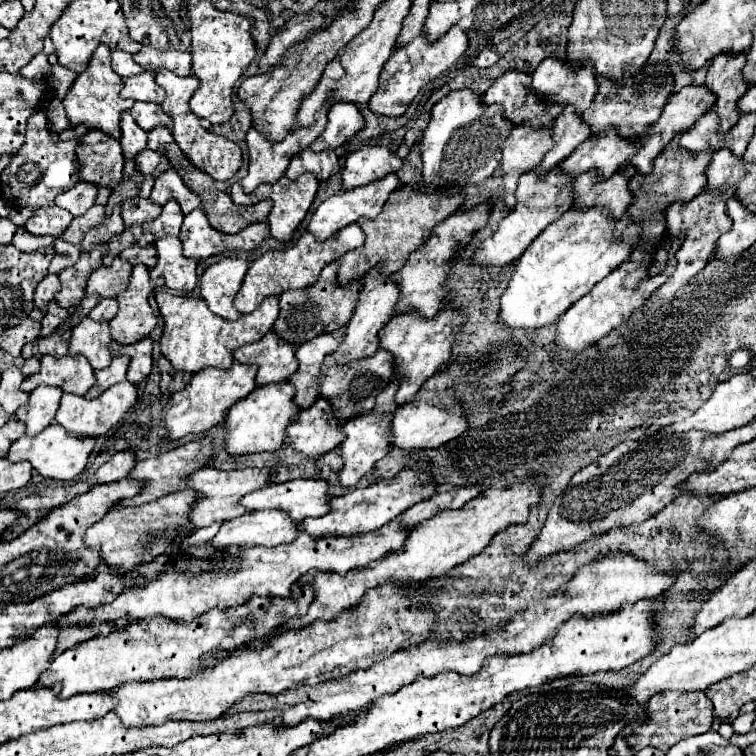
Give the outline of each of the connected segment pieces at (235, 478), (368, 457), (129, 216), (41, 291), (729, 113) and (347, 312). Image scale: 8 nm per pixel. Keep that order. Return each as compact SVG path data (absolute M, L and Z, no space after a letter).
M203 467L203 469L195 471L187 481L187 489L195 489L195 491L203 493L205 499L201 499L193 505L193 511L191 511L193 527L205 527L205 525L211 525L215 521L229 521L229 519L235 519L235 517L249 513L239 503L241 497L251 493L251 491L267 487L269 475L271 475L269 467L261 467L261 469L247 467L247 469L235 469L235 471L219 471L219 469L213 469L213 467Z
M393 379L377 397L377 411L367 413L367 415L359 415L355 419L349 419L347 423L343 423L343 431L345 431L345 441L341 445L341 455L343 455L343 469L341 469L341 485L343 487L355 487L359 483L359 479L363 475L367 475L373 465L383 459L389 449L391 449L391 419L393 419L393 411L397 409L395 405L395 391L399 389L401 379Z
M135 197L135 199L129 199L127 203L121 205L121 217L123 217L123 223L125 227L133 227L135 223L149 223L153 221L159 213L161 213L163 207L155 205L155 203L149 203L149 199L141 199L141 197Z
M47 275L39 283L39 287L35 289L35 307L39 309L39 315L31 315L35 321L39 321L47 313L47 305L49 305L49 301L55 299L55 293L59 289L61 289L61 283L59 283L57 275Z
M717 55L709 67L705 85L717 95L713 109L721 115L721 133L727 133L739 119L737 101L749 89L749 81L743 77L745 55Z
M333 261L321 271L319 281L315 285L301 289L301 291L285 291L279 295L281 311L275 321L275 333L279 333L289 343L301 345L321 333L331 333L349 323L349 319L357 307L359 291L363 289L363 283L359 279L355 279L353 283L341 287L337 283L337 269L339 269L339 263Z

